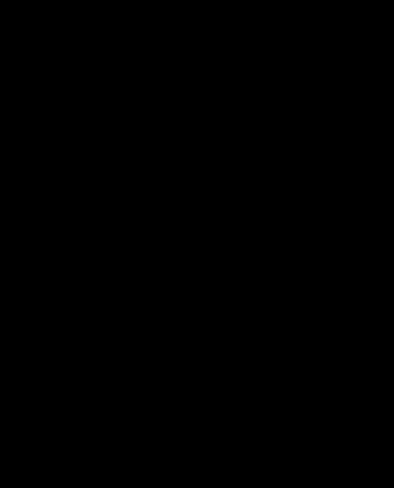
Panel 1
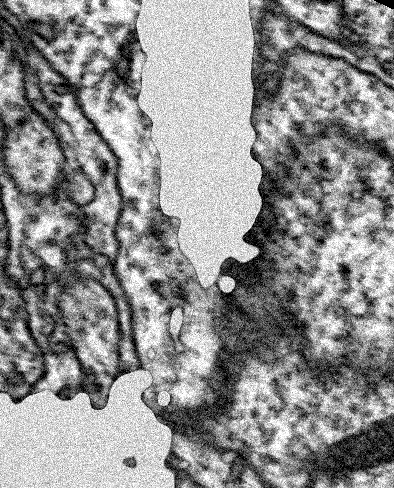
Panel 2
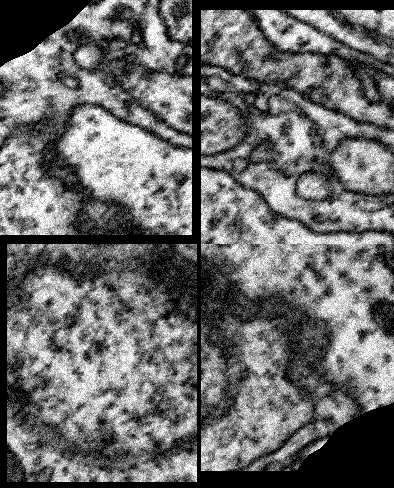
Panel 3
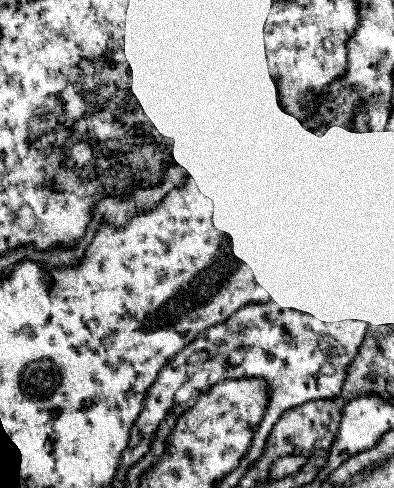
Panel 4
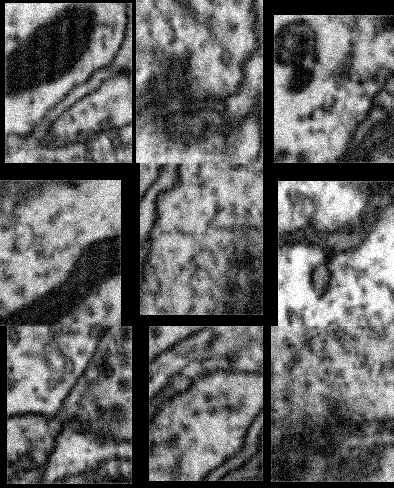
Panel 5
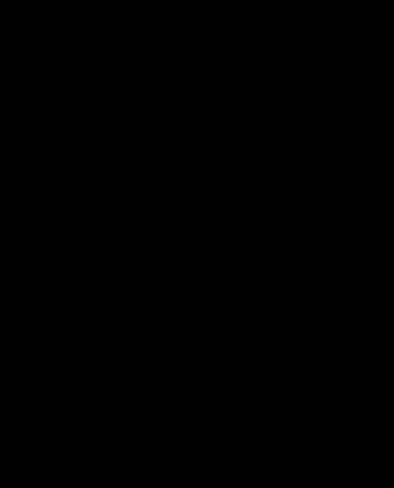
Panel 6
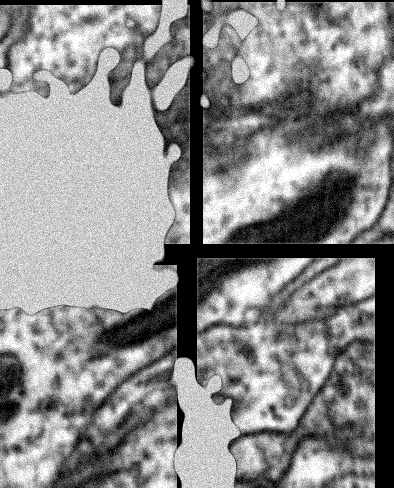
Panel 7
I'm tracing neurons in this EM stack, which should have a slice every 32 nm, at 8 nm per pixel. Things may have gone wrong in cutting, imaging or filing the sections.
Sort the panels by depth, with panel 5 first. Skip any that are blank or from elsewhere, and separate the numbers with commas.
5, 7, 4, 2, 3

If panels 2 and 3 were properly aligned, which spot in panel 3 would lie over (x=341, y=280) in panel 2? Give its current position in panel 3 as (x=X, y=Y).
(x=94, y=338)

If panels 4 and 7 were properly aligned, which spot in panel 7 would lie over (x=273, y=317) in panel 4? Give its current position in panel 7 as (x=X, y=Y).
(x=242, y=342)

